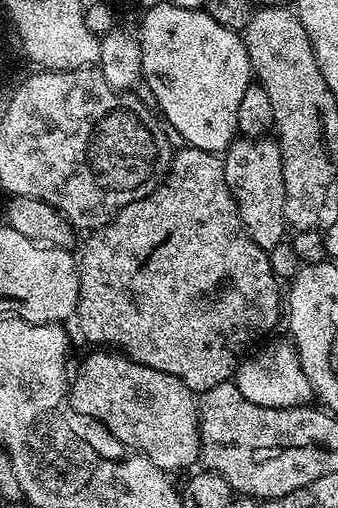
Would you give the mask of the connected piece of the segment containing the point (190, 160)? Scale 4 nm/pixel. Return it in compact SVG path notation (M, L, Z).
M181 147L174 152L169 163L169 172L164 181L155 187L143 199L123 207L105 225L92 230L88 234L85 246L79 252L79 268L81 282L79 283L79 303L75 314L75 322L81 328L81 333L90 341L93 347L112 347L118 353L124 353L135 363L143 363L143 367L155 367L155 371L167 371L167 375L175 375L194 394L205 393L211 387L230 380L234 376L237 365L250 352L249 344L260 339L264 333L269 333L277 325L277 320L283 317L283 285L271 271L271 263L266 249L259 247L247 235L247 231L237 218L237 204L227 187L225 178L225 162L216 153L208 153L202 149Z

